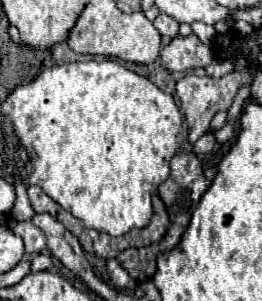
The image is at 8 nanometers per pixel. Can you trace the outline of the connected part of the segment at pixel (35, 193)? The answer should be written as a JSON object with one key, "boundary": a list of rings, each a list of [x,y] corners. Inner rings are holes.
{"boundary":[[[29,186],[29,200],[35,212],[49,212],[53,216],[53,206],[57,206],[39,186]]]}

